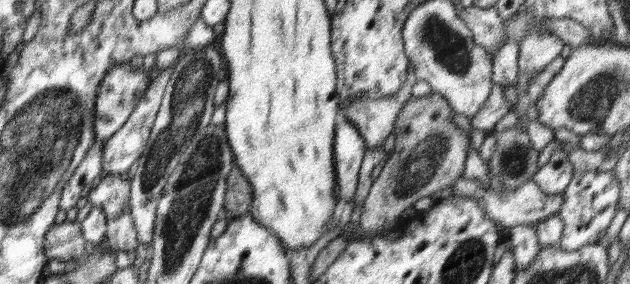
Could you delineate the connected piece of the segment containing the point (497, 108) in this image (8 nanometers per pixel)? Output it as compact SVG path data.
M495 84L479 113L469 120L471 120L473 129L491 131L497 125L497 122L503 119L511 109L513 108L505 98L504 86Z

